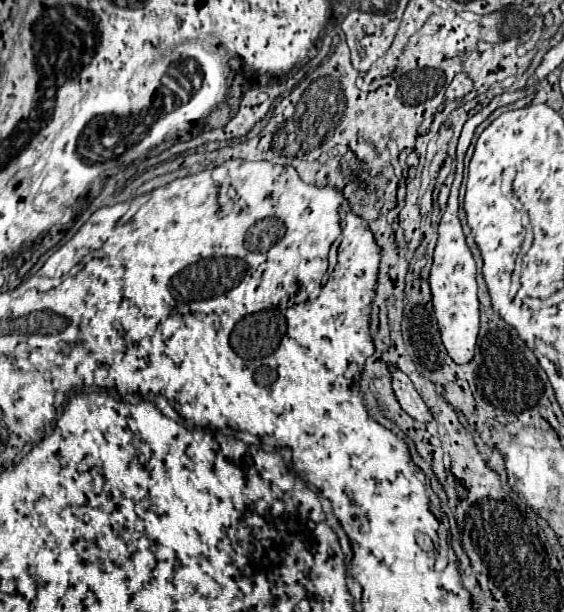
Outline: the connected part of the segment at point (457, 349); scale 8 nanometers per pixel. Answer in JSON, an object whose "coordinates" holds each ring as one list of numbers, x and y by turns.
{"coordinates":[[517,90,517,92,503,92,499,96,495,96,481,112,477,112,475,116,471,116,459,136,459,144,457,144,457,174,451,186,451,194,449,194,449,202,445,208,445,214,441,218,439,224,439,240,435,246,435,254,433,254,433,266,431,266,431,274,429,274,429,286,431,286,431,302,433,302,433,312,439,324,439,332,441,332,441,340,449,352,449,356,455,362,469,362,469,358,473,358,473,350,475,350,475,342,477,342,477,332,479,332,479,302,477,302,477,282,475,282,475,260,465,244,465,234,461,230,461,222,457,216,457,196,459,196,459,186,461,186,461,168,463,168,463,156,469,148,469,142,473,138,475,128,499,106,507,106,519,98,525,96,525,90]]}

